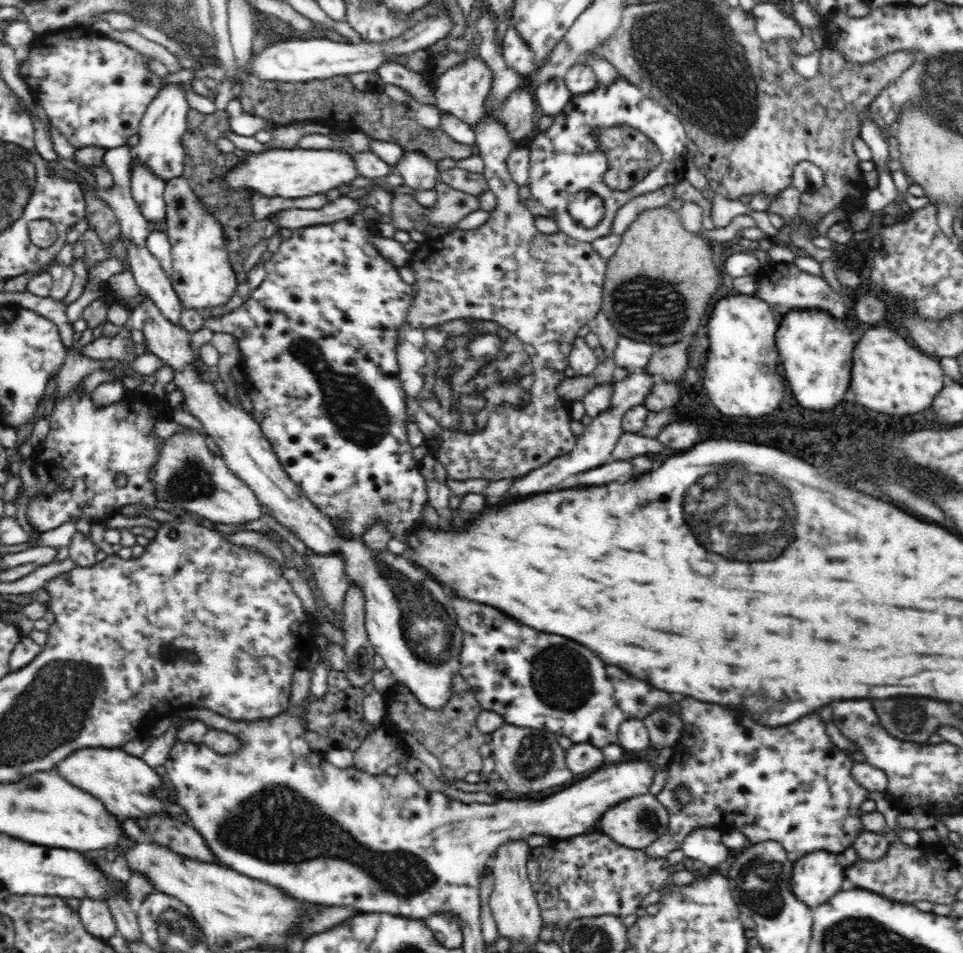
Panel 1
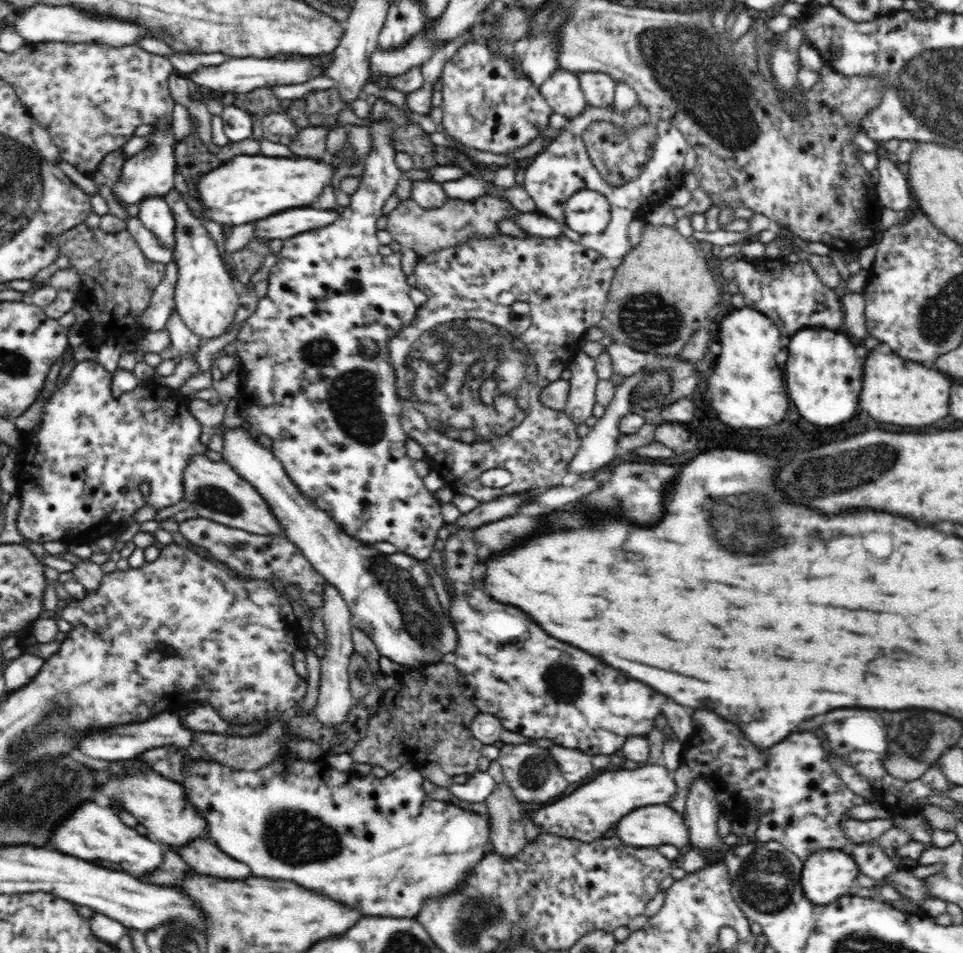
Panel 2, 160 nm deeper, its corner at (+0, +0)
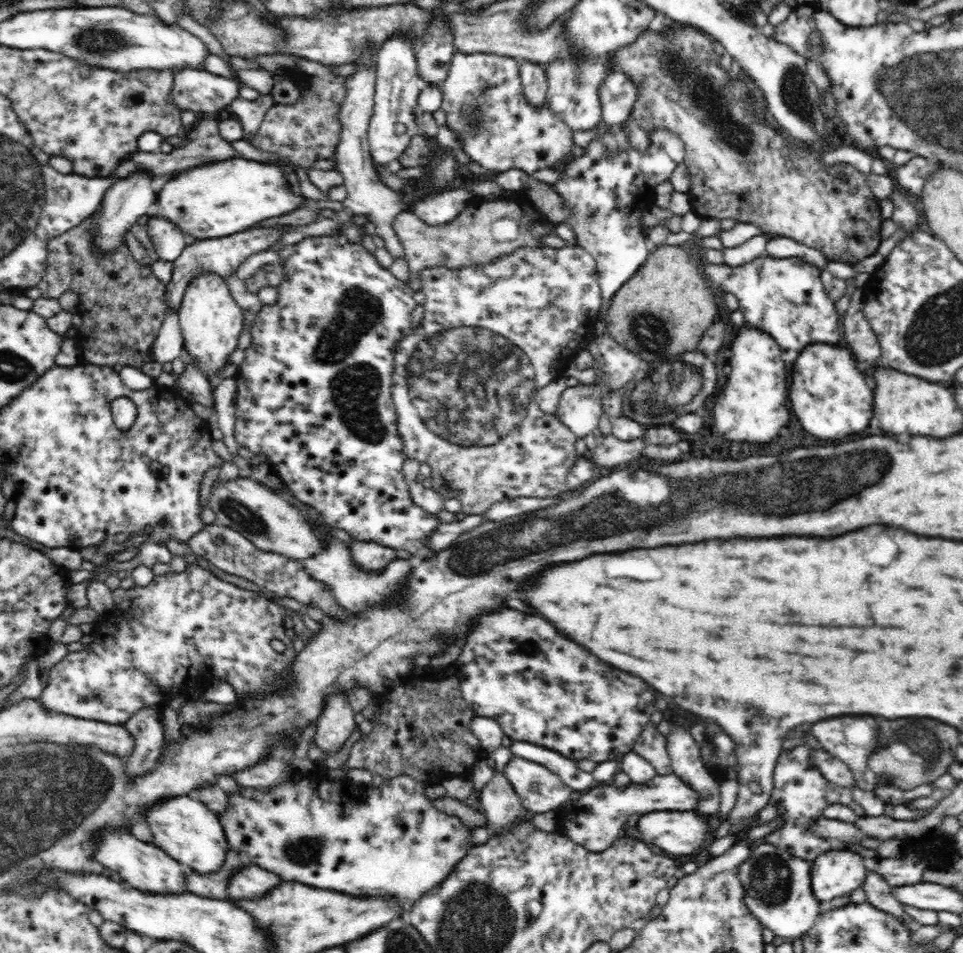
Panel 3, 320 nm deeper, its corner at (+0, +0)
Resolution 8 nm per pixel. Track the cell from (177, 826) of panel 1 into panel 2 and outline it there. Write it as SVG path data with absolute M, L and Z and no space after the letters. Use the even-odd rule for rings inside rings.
M200 838L184 849L171 851L182 857L184 863L188 863L197 874L215 876L222 880L244 880L252 877L248 865L225 855L211 840Z

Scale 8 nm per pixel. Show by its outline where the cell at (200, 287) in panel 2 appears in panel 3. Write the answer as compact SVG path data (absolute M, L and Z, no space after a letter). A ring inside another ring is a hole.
M204 272L202 276L190 280L177 312L183 333L184 350L194 357L204 376L212 380L227 366L229 356L238 348L237 342L244 327L243 310L232 298L224 278Z

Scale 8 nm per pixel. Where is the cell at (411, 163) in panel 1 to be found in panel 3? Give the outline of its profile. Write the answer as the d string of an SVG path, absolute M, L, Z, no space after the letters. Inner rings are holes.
M459 187L424 196L414 204L412 210L428 226L444 226L454 220L469 202L476 200L477 197L472 191Z

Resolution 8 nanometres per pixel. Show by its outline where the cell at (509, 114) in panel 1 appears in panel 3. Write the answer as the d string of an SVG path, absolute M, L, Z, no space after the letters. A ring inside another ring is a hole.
M456 51L448 64L448 76L439 88L444 92L441 108L447 126L471 160L488 173L518 169L532 174L536 170L555 170L576 157L573 130L546 103L536 108L526 101L516 59ZM466 107L470 107L470 114L463 112Z

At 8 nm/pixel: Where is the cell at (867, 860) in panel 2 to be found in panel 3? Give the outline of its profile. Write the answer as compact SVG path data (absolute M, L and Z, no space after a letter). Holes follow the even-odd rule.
M869 869L868 874L863 882L864 890L866 890L867 902L872 907L886 912L892 917L898 919L902 924L907 925L912 922L910 916L904 918L904 908L899 900L894 898L891 893L890 886L877 872Z

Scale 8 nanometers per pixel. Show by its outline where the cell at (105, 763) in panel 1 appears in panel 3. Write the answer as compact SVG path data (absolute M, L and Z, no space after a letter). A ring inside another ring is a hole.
M193 796L165 799L147 809L144 819L154 835L153 844L185 868L193 869L200 874L210 874L210 872L218 872L225 863L230 849L225 839L224 827L220 824L219 818Z

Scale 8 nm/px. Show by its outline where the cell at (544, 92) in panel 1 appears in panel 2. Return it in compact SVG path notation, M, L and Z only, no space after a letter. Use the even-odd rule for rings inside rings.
M554 71L549 79L540 84L539 92L552 107L552 112L567 119L580 116L588 103L580 87L578 75L570 71Z

